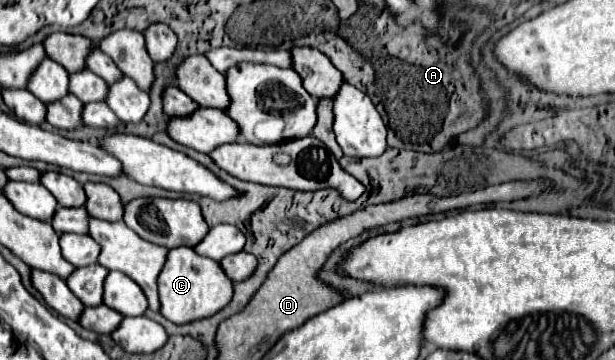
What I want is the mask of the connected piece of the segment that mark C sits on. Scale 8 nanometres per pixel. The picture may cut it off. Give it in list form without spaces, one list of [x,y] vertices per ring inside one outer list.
[[[175,247],[169,251],[167,263],[159,275],[159,301],[165,319],[177,325],[205,319],[227,307],[229,299],[233,299],[233,281],[227,279],[217,261],[201,257],[189,247]]]

